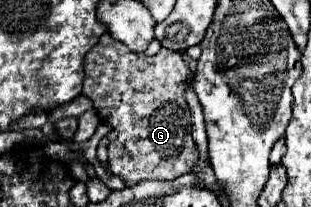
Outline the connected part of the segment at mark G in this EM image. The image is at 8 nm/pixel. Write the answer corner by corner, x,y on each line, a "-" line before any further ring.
104,33
100,41
86,55
84,93
92,99
98,117
118,133
116,141
108,143
110,171
118,175
126,187
134,187
148,179
176,179
188,173
198,161
198,149
190,135
190,111
184,99
188,87
188,65
184,53
160,49
154,57
144,53
132,53
122,41
116,41
110,33

